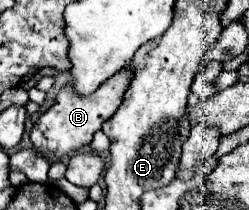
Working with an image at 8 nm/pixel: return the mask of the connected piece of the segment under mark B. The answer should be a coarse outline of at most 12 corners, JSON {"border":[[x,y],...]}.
{"border":[[126,66],[92,96],[62,86],[30,134],[60,160],[90,144],[128,90]]}

